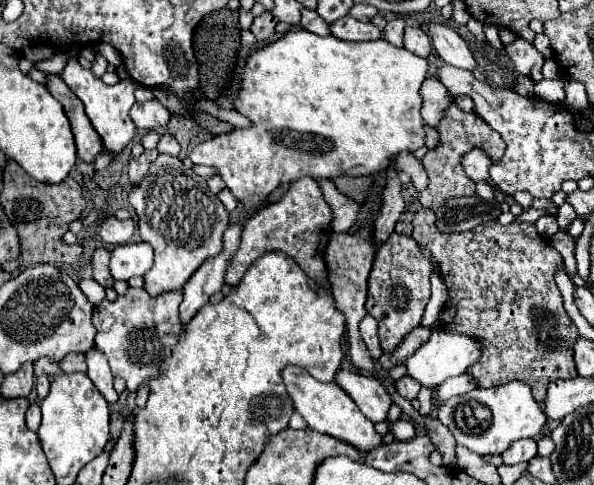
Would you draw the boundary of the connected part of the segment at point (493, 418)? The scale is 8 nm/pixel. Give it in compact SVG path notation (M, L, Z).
M519 380L495 388L475 388L463 396L453 396L437 410L437 418L451 430L457 444L467 446L479 456L503 454L509 444L519 438L537 438L547 422L543 410L531 396L531 386Z

